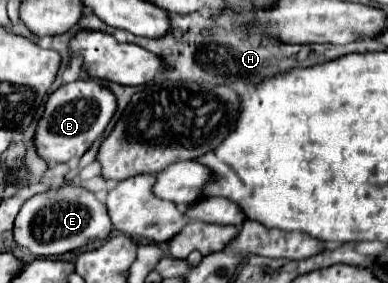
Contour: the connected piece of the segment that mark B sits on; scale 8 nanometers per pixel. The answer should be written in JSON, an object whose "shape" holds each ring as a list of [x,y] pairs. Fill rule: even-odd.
{"shape":[[[78,80],[64,84],[46,102],[46,110],[38,122],[36,146],[38,154],[48,162],[68,162],[82,154],[100,138],[116,112],[116,96],[98,80]]]}

